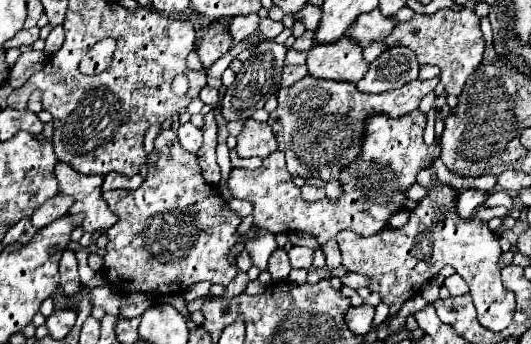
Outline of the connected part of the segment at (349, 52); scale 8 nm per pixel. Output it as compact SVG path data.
M340 38L332 44L314 44L306 58L308 74L336 82L356 84L368 70L362 58L362 48L350 38Z

